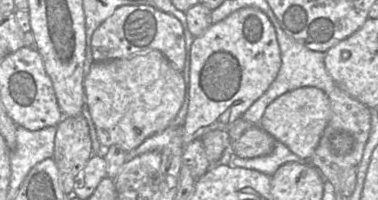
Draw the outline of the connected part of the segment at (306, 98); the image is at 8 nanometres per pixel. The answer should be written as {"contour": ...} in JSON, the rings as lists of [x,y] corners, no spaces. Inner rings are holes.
{"contour":[[[300,87],[272,101],[265,109],[258,126],[303,161],[308,161],[320,141],[330,116],[330,101],[323,90],[316,87]]]}

